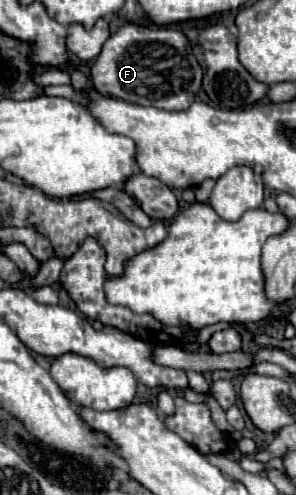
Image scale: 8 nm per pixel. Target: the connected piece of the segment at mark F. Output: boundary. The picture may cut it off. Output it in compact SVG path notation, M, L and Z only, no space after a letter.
M125 24L113 36L109 36L101 54L93 60L91 66L91 80L95 90L99 90L103 96L163 110L185 110L195 100L201 88L201 78L203 70L189 54L189 42L183 32L137 24Z

